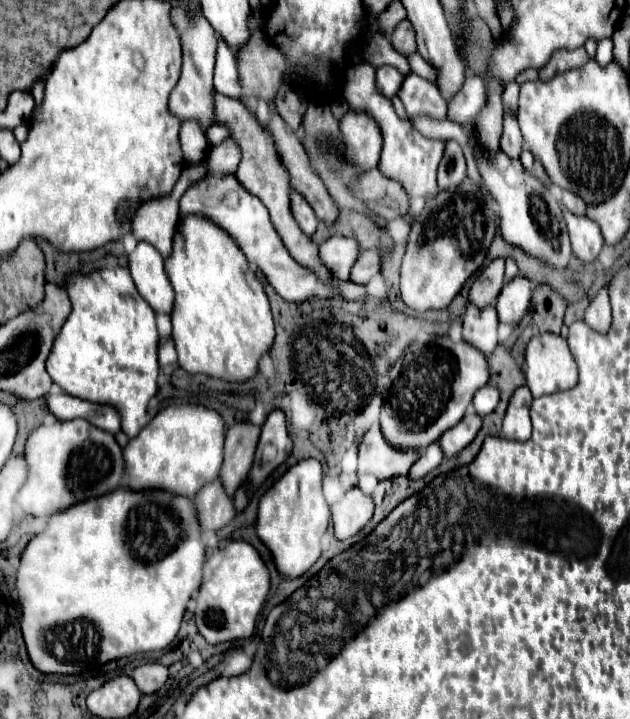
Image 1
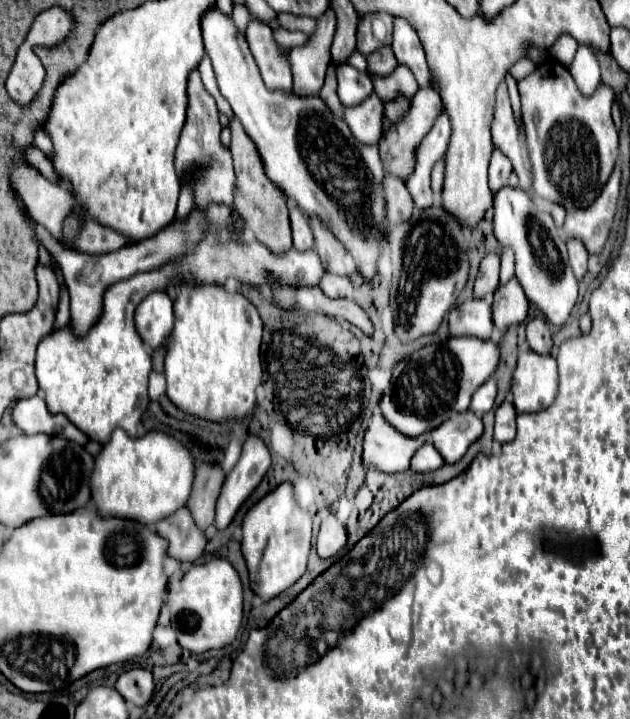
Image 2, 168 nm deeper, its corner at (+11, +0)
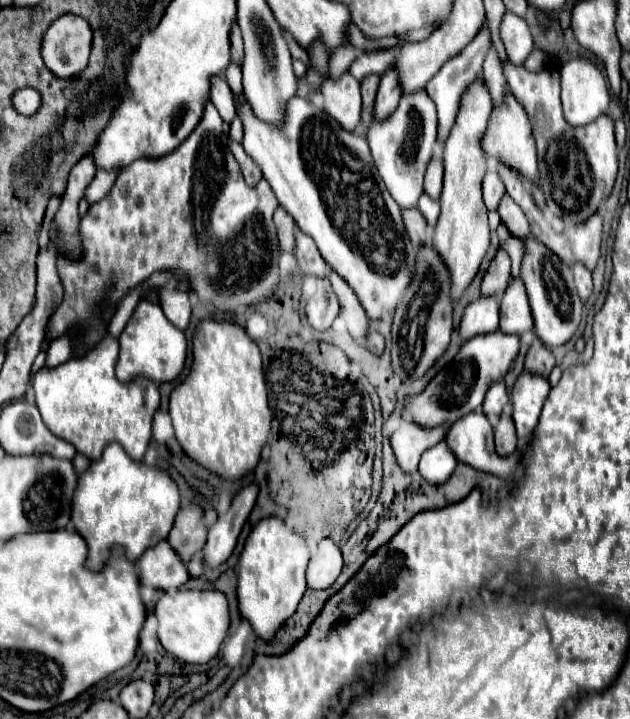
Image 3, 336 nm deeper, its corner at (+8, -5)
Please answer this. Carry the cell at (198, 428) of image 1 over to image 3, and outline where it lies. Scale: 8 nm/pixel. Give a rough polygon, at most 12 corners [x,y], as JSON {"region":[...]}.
{"region":[[110,443],[78,481],[72,523],[102,569],[166,539],[172,475]]}

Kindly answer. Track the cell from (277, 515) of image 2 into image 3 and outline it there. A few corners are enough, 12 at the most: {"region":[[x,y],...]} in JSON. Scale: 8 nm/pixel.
{"region":[[272,515],[238,561],[238,605],[272,639],[306,591],[308,541]]}

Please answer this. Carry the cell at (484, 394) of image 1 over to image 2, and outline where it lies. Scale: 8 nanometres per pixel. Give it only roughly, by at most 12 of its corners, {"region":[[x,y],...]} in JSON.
{"region":[[491,376],[485,388],[473,394],[471,410],[477,416],[489,412],[495,404],[497,382]]}

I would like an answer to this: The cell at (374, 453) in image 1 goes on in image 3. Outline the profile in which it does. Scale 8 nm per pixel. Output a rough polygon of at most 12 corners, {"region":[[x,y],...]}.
{"region":[[402,423],[390,437],[400,469],[414,473],[444,427]]}

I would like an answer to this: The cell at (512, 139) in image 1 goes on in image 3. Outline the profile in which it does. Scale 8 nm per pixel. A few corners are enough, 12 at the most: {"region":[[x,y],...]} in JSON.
{"region":[[494,169],[482,181],[486,207],[490,211],[498,207],[496,199],[506,193]]}

